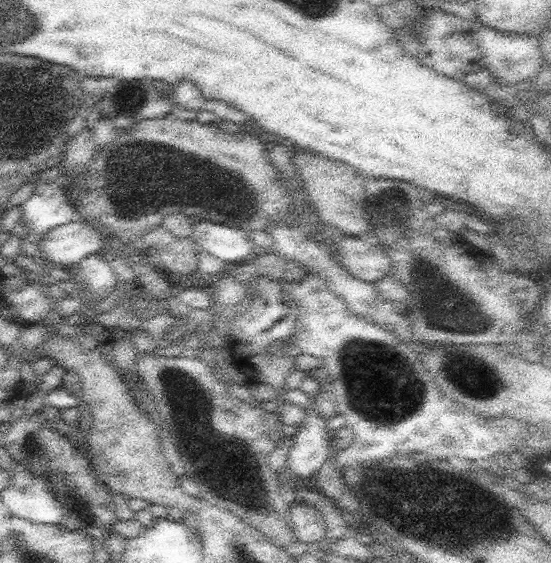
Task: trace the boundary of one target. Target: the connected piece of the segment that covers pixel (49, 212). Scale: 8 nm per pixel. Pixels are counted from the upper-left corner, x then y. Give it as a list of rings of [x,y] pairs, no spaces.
[[[45,183],[39,185],[32,197],[22,205],[23,222],[27,225],[29,235],[33,235],[35,243],[43,242],[43,239],[59,225],[67,224],[76,218],[76,208],[73,201],[68,197],[61,183]]]

